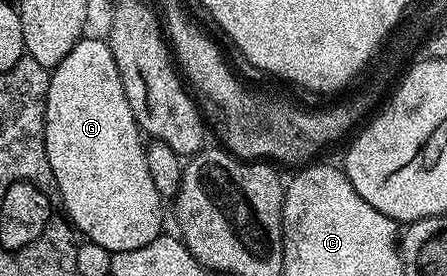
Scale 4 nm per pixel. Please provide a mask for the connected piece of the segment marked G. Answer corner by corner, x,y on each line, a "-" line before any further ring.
82,36
75,47
71,47
67,59
60,61
50,72
45,100
45,146
65,215
84,240
99,243
99,247
114,254
147,247
151,239
162,236
163,198
155,187
155,179
151,179
147,145
137,126
137,116
131,111
131,103
127,103
123,79
119,67
115,67
108,40

